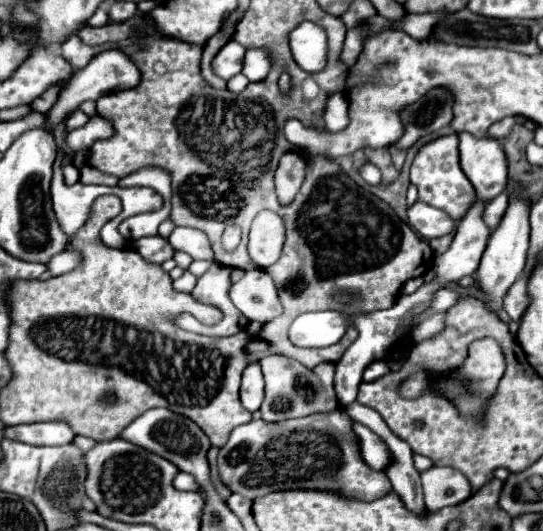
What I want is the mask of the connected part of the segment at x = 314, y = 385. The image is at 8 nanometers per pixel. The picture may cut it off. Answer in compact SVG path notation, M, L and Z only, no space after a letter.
M280 354L262 358L262 374L266 380L266 396L262 402L262 420L282 422L290 418L304 418L318 412L332 412L330 406L330 378L318 378L316 370L306 368L294 358Z

